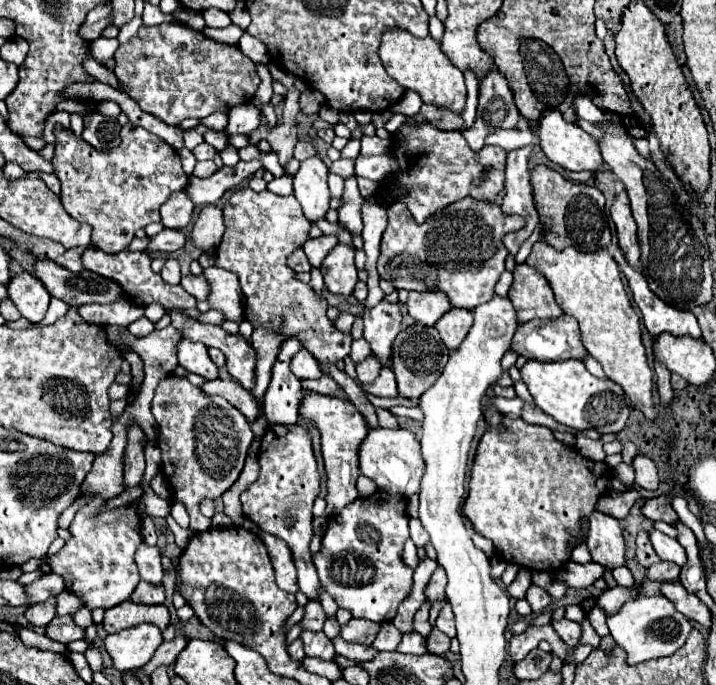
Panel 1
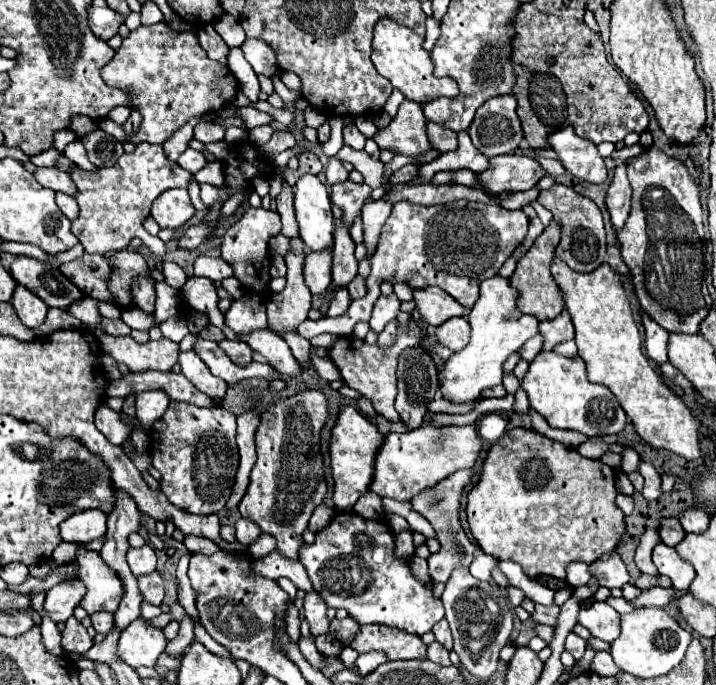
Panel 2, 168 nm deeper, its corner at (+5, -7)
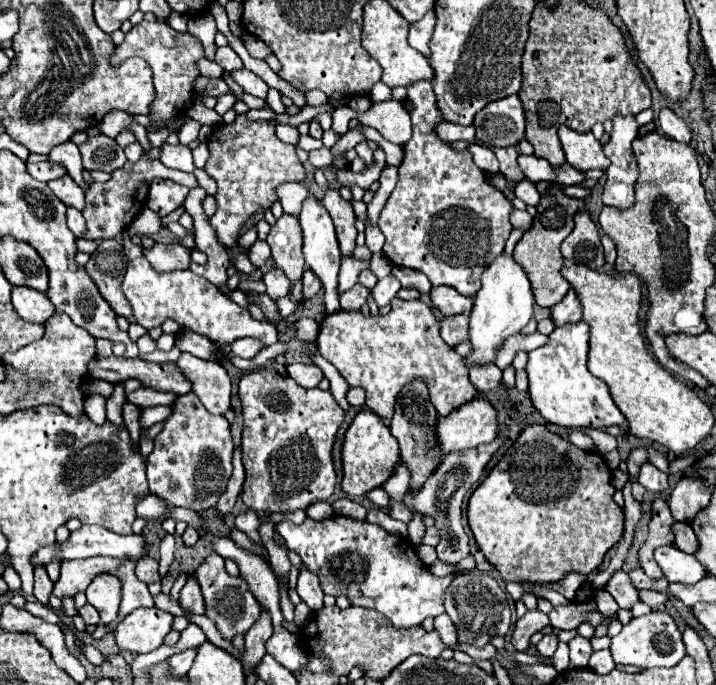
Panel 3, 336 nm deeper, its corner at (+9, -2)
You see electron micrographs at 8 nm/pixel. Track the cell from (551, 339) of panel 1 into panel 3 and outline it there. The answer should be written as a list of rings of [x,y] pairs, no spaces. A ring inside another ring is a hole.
[[[568,290],[568,294],[558,304],[554,304],[554,308],[550,308],[550,318],[556,328],[566,324],[578,324],[582,320],[582,308],[574,290]]]

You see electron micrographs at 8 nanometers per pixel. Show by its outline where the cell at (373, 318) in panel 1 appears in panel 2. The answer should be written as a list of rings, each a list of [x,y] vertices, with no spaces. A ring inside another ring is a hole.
[[[394,293],[392,295],[380,295],[378,301],[374,303],[372,317],[370,317],[368,323],[376,333],[380,333],[388,321],[396,319],[398,311],[400,311],[400,301],[398,301],[398,297]]]

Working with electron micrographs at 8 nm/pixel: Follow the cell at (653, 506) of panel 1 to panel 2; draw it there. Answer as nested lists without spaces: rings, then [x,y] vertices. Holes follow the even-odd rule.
[[[672,517],[662,519],[658,531],[660,531],[662,543],[666,543],[666,545],[670,545],[670,547],[676,547],[676,545],[684,539],[684,535],[686,535],[686,531],[684,531],[682,525],[678,523],[678,519],[672,519]]]

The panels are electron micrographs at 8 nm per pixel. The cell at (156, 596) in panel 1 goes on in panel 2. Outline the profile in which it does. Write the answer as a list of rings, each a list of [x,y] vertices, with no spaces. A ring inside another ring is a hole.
[[[152,571],[148,575],[138,577],[138,585],[142,591],[144,601],[150,601],[152,605],[160,605],[164,599],[164,581],[158,571]]]

